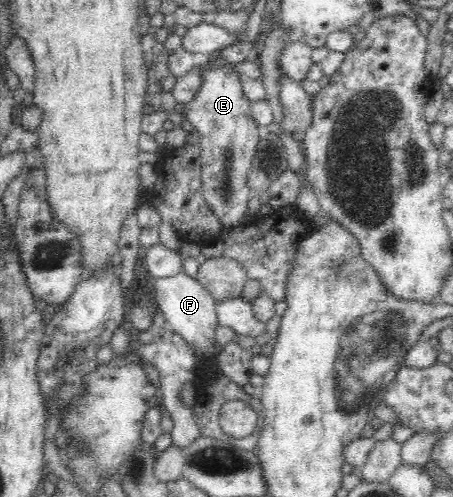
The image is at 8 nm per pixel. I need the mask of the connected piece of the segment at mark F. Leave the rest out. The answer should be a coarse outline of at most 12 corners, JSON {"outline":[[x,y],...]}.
{"outline":[[184,270],[155,277],[153,302],[194,347],[211,347],[215,300]]}

